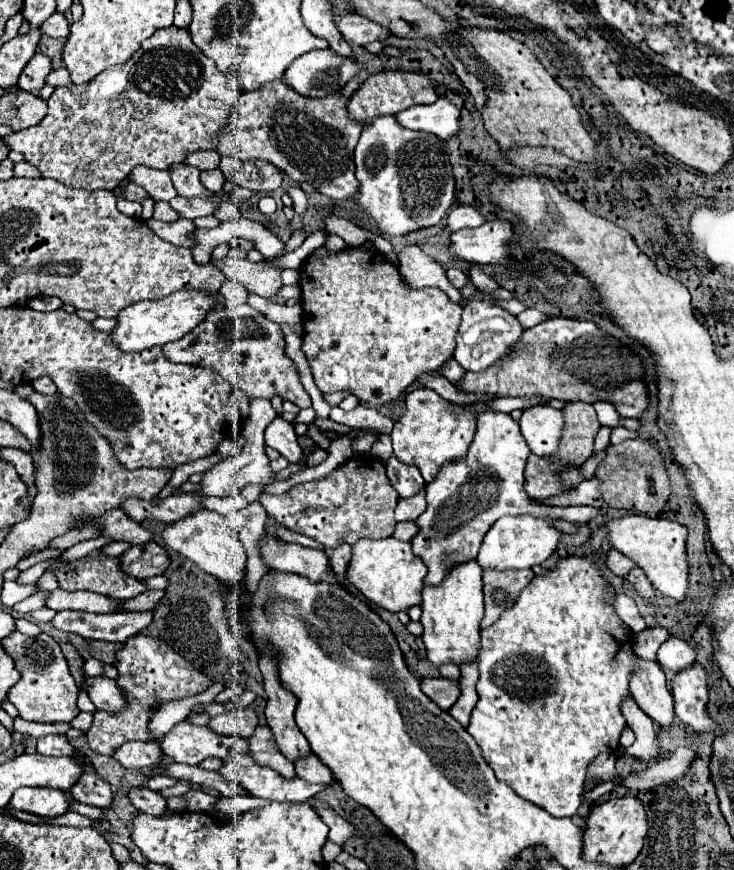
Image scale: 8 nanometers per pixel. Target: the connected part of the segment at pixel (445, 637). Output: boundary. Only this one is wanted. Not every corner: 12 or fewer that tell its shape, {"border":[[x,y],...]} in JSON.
{"border":[[462,563],[422,589],[434,667],[480,653],[482,569]]}

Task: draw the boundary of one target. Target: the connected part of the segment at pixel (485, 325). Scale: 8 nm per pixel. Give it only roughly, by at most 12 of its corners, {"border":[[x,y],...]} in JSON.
{"border":[[488,299],[464,305],[454,359],[482,371],[518,341],[514,315]]}

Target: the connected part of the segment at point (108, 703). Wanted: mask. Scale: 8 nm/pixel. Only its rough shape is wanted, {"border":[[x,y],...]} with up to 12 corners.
{"border":[[90,677],[88,697],[96,709],[120,713],[128,707],[114,679]]}

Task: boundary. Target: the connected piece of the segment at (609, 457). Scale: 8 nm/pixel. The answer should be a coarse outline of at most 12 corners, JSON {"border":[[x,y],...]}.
{"border":[[610,445],[594,477],[608,507],[658,513],[670,493],[660,451]]}

